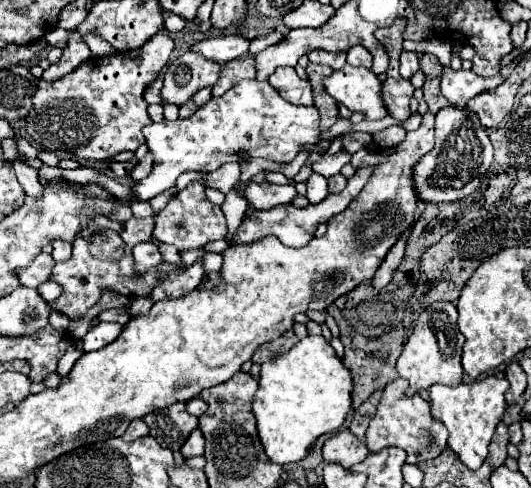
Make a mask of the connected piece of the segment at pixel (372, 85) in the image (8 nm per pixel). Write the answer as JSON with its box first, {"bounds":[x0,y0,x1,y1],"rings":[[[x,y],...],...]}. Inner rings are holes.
{"bounds":[324,63,388,121],"rings":[[[346,63],[324,81],[324,87],[338,103],[346,105],[352,113],[362,111],[370,121],[382,119],[388,113],[380,99],[382,83],[366,67],[352,67]]]}

